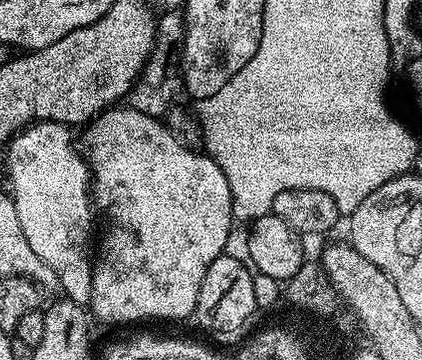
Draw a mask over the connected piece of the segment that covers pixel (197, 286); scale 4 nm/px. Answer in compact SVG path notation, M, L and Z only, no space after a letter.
M112 107L99 114L94 121L86 126L83 141L81 137L81 152L86 160L88 169L91 170L91 195L93 198L94 208L103 216L103 229L107 234L103 237L103 246L99 249L99 257L97 253L97 260L94 262L91 271L91 304L89 306L90 312L95 313L103 321L108 321L111 325L123 325L126 321L179 321L182 317L190 318L194 314L197 307L197 291L201 291L201 279L205 279L205 271L209 271L209 263L213 263L213 259L224 256L227 245L227 240L231 237L231 225L233 226L233 218L231 216L231 196L229 195L229 183L225 180L225 171L221 171L221 167L217 167L217 163L213 163L213 159L208 157L206 152L196 151L194 149L186 149L181 143L177 143L175 136L167 130L166 124L158 117L150 117L141 111L130 107Z

